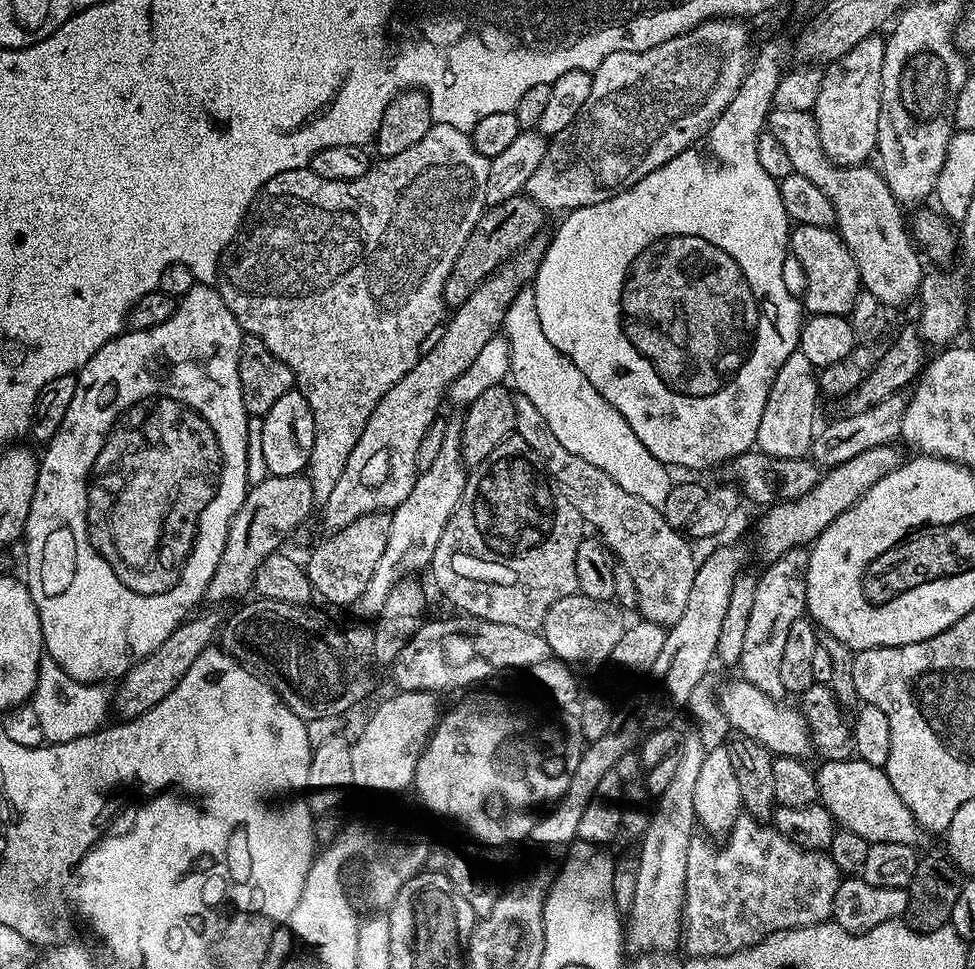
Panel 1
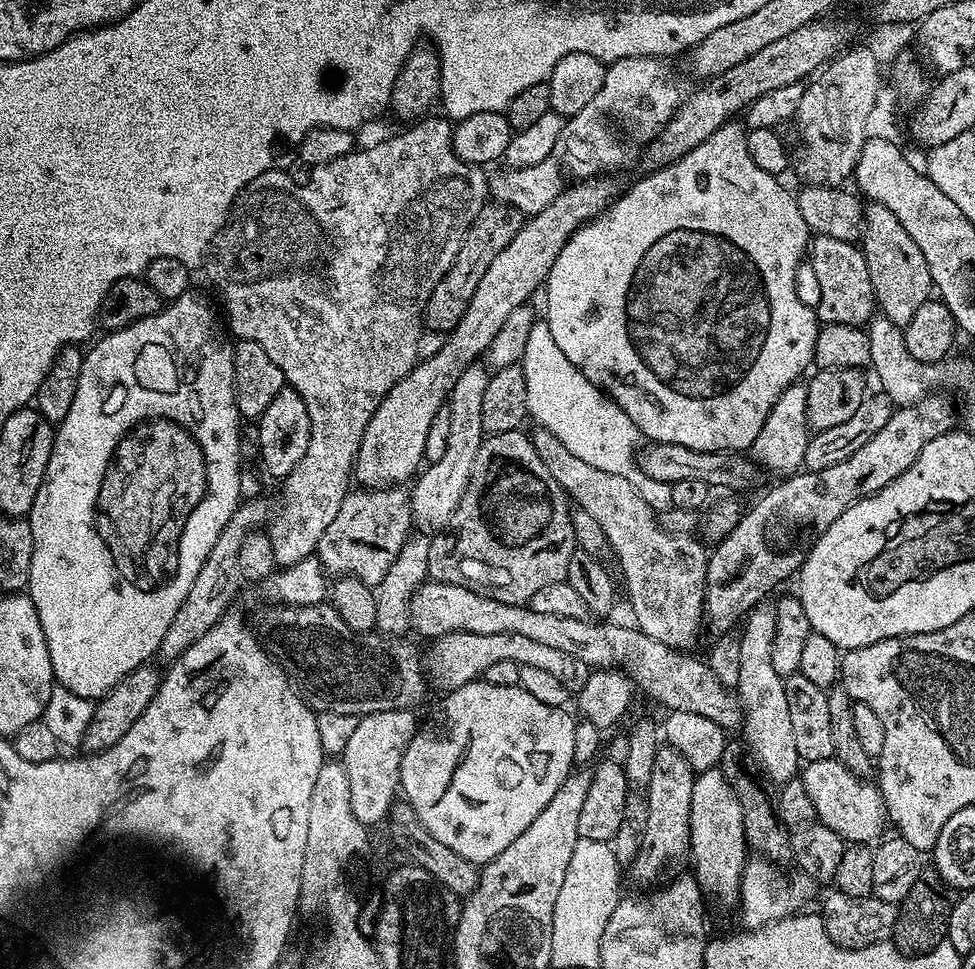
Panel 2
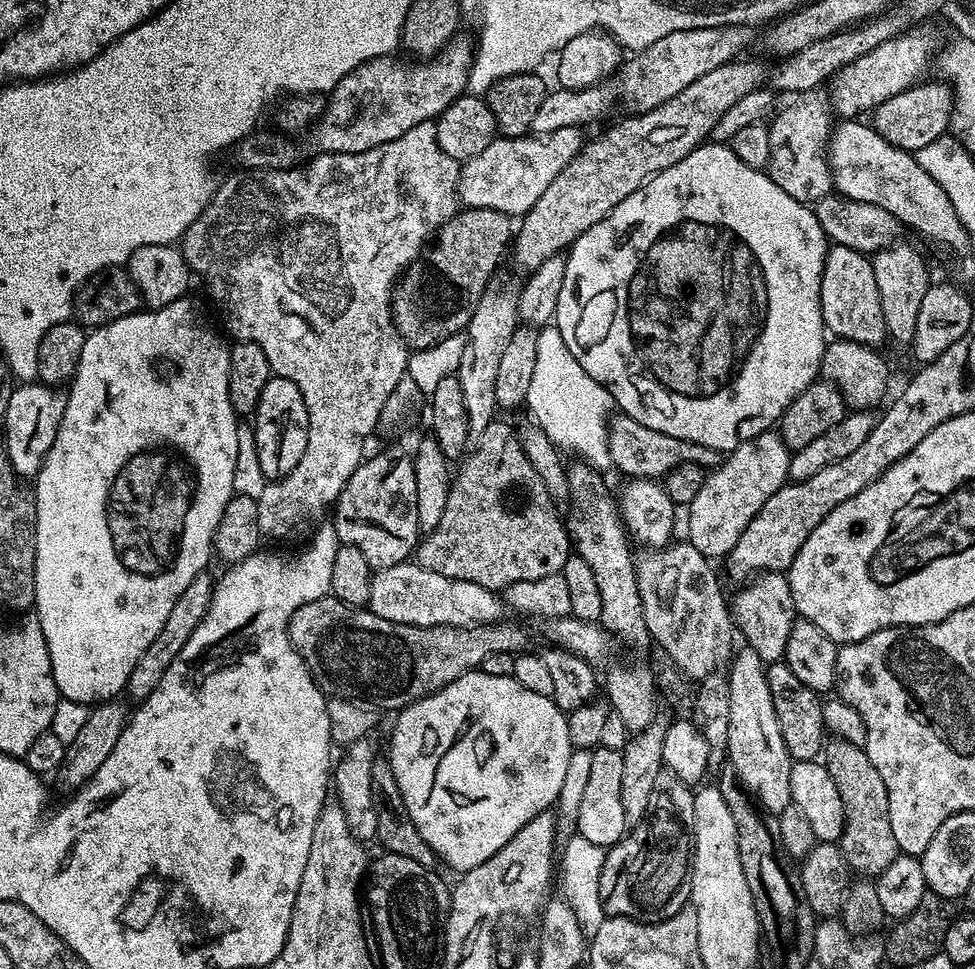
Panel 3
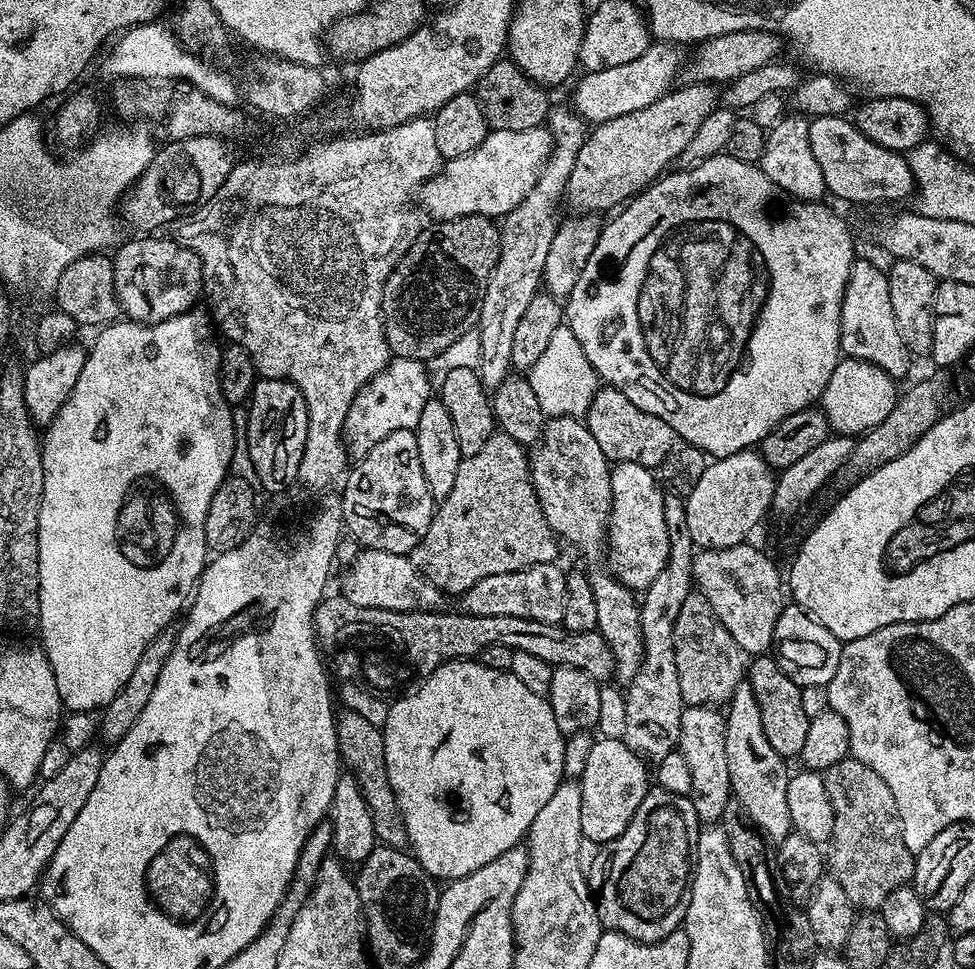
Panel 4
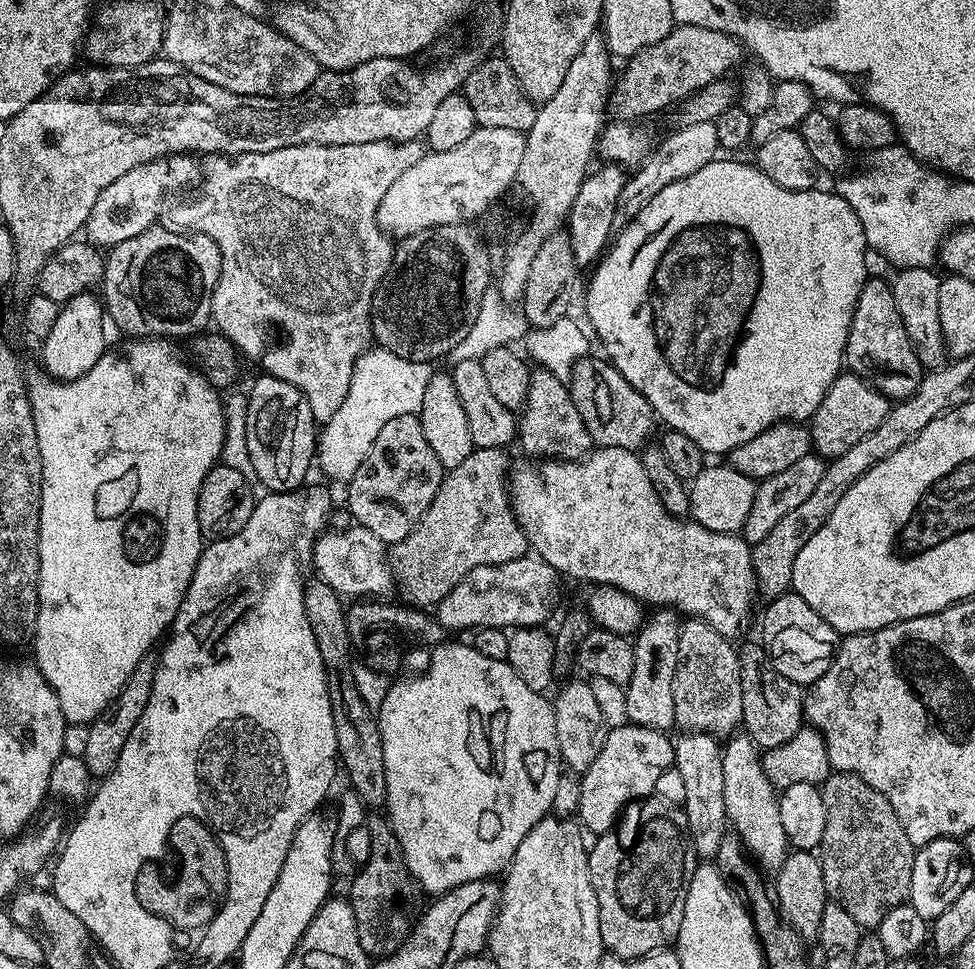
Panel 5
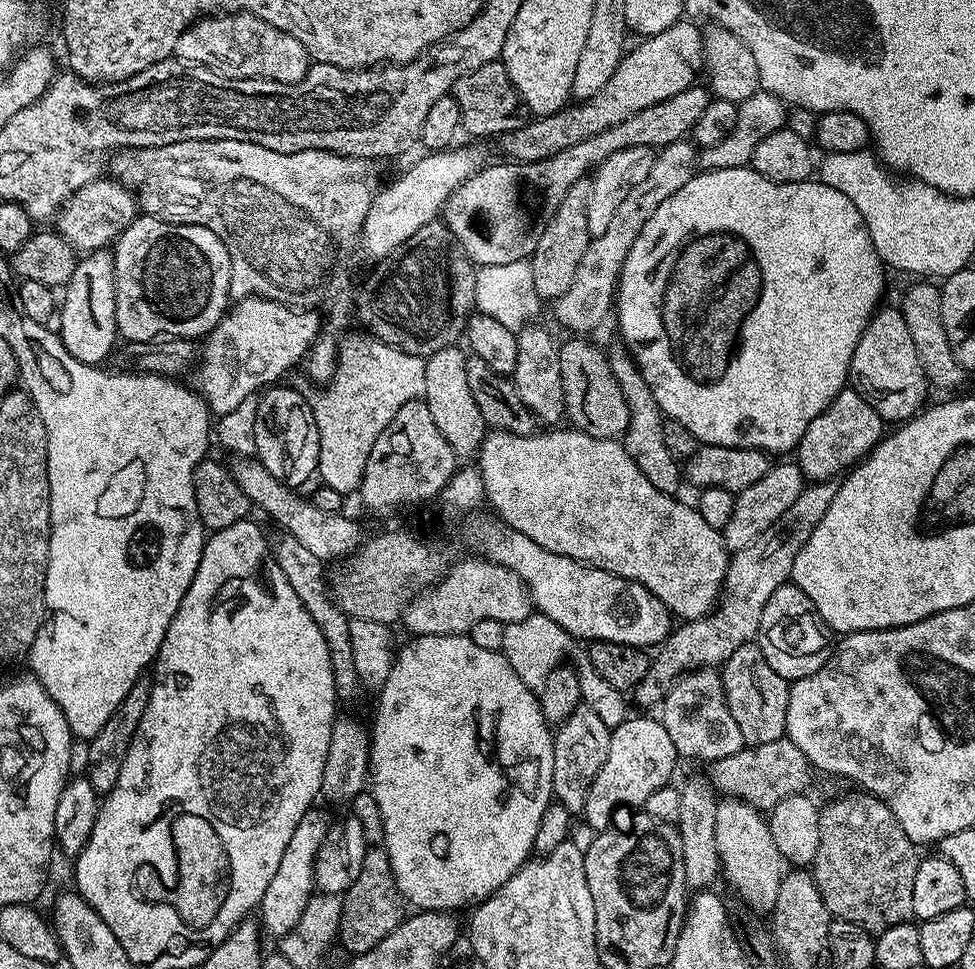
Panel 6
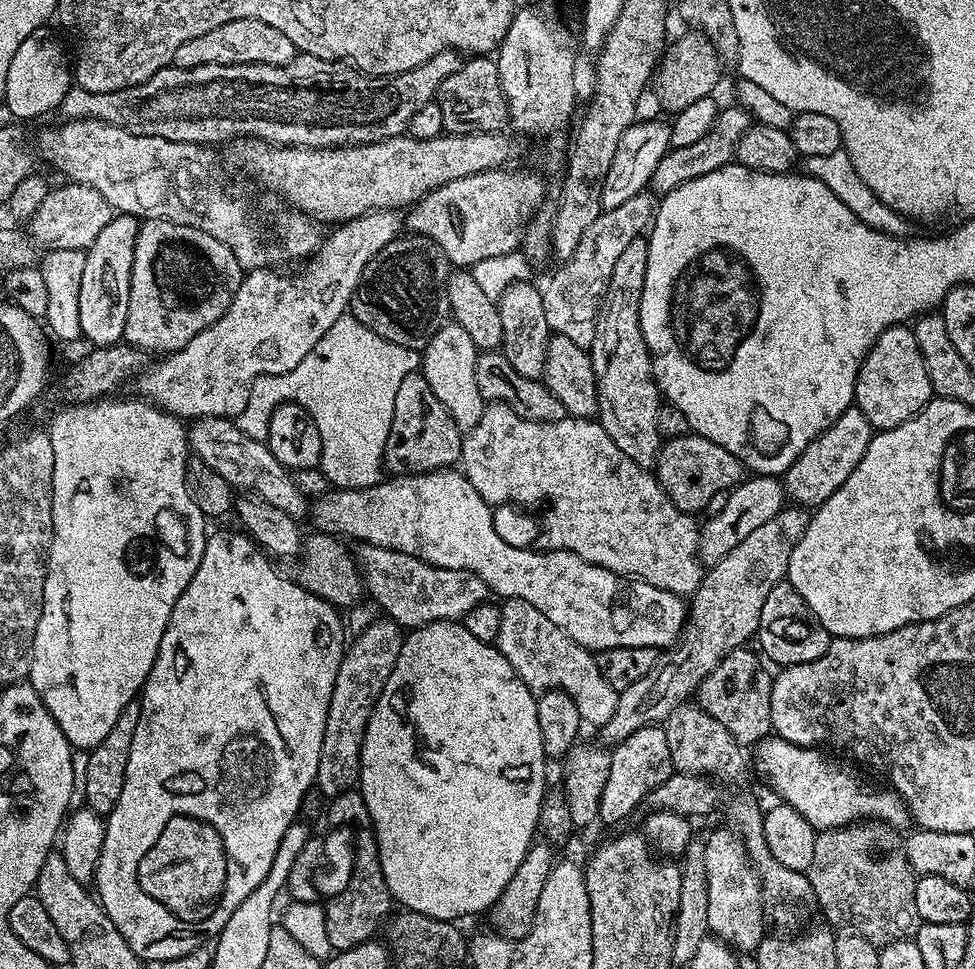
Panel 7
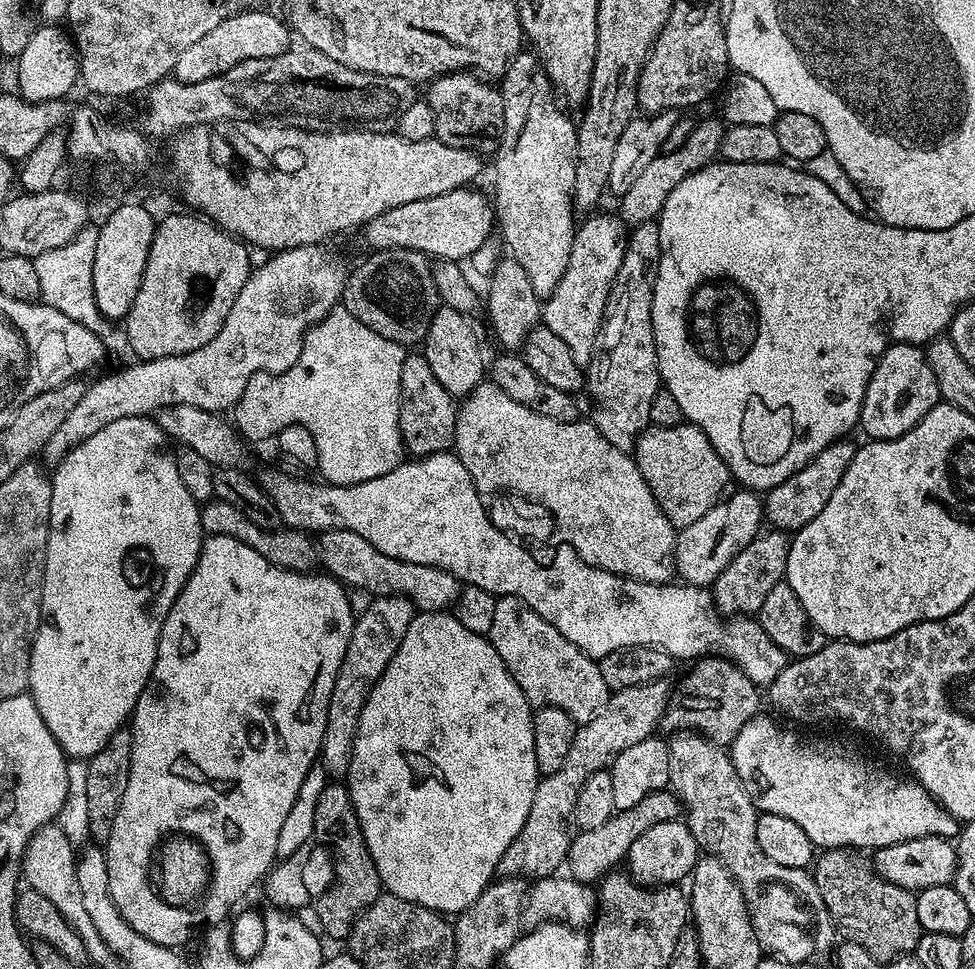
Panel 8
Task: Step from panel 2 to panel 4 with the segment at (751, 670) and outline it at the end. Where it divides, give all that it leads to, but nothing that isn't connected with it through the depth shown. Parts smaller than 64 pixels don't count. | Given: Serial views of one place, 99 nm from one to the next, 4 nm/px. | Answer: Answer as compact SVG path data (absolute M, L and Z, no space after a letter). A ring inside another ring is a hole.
M747 682L737 686L726 704L726 763L730 766L735 800L744 807L746 814L750 814L764 837L773 845L781 844L793 831L786 803L790 768L784 765L787 764L785 757L779 756L766 738L762 730L762 713L758 710L758 702L754 702L754 690L750 690Z

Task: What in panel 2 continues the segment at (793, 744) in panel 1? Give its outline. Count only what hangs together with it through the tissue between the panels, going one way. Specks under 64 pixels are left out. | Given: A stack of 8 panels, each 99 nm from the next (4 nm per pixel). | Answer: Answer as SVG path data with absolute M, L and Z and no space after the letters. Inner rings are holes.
M429 579L420 585L412 596L411 627L427 638L444 635L445 632L469 632L470 634L523 634L535 638L546 646L566 650L582 658L589 669L615 668L628 673L633 685L648 696L653 696L668 710L690 710L690 714L702 714L710 722L718 722L726 730L739 729L742 724L740 701L735 691L721 686L703 659L695 660L683 651L668 648L662 642L650 638L635 626L623 628L620 624L592 622L587 619L562 618L556 614L538 614L530 606L506 604L494 598L479 596L474 590L443 584Z

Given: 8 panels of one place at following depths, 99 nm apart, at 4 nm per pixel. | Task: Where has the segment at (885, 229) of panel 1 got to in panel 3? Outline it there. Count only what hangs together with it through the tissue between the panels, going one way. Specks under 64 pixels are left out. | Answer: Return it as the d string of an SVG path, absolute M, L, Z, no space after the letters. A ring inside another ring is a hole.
M897 242L871 257L874 279L878 281L878 298L882 298L882 318L886 318L889 337L904 346L911 345L914 329L918 327L918 310L922 307L922 297L926 295L930 283L928 268L916 248Z

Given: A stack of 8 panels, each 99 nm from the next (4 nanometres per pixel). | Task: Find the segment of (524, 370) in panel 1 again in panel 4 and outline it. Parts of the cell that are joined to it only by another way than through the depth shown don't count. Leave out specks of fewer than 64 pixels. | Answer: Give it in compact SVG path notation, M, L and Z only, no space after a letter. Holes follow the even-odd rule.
M560 323L558 330L554 330L546 351L534 366L528 369L526 378L538 397L538 406L542 406L545 417L575 416L584 418L588 415L590 402L596 396L598 377L594 366L582 354L582 346L578 338L574 338L574 330L570 330L567 323Z

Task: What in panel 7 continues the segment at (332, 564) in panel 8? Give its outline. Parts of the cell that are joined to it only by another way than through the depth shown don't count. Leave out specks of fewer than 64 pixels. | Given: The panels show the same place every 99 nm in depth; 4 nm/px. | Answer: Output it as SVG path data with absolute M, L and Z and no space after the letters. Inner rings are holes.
M361 543L357 548L360 549L354 552L356 565L360 567L367 595L377 609L387 619L400 625L401 629L421 628L439 620L463 621L464 615L474 610L474 606L489 599L488 586L482 582L482 578L478 578L478 574L470 574L466 570L435 568L433 564L410 554L386 550L373 544Z

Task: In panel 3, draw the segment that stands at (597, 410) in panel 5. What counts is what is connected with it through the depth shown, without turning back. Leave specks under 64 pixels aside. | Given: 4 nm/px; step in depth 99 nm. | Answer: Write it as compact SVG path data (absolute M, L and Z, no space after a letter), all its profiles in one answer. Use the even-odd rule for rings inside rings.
M623 414L611 417L608 425L608 445L612 468L625 472L625 477L638 480L659 481L667 476L670 470L674 470L674 466L683 464L696 464L702 469L711 470L722 460L721 453L714 451L710 446L686 442L682 438L670 438L670 434L650 430L650 426L642 426L634 422L634 418Z

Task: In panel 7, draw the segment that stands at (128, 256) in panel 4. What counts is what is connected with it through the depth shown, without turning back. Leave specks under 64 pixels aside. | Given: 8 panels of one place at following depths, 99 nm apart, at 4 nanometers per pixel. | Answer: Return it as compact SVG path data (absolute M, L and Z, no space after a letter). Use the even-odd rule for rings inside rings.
M169 220L143 221L138 230L130 270L130 306L126 310L124 340L149 354L176 352L186 346L194 334L202 334L202 330L226 314L241 279L242 269L238 258L234 258L230 246L218 242L214 234Z

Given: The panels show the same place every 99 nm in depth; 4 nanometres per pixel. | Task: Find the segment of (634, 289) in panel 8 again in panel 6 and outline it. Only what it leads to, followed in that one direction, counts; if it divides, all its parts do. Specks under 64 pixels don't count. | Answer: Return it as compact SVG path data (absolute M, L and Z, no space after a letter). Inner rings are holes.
M617 346L613 352L607 353L607 357L610 370L614 370L614 378L618 378L618 386L622 386L622 398L626 398L626 406L630 410L630 422L622 437L623 446L630 454L630 458L634 458L638 470L646 474L647 480L653 486L658 486L658 490L662 490L667 496L676 496L679 493L680 480L682 484L682 464L681 461L675 460L670 450L666 450L666 442L662 442L662 425L665 417L658 402L627 348Z

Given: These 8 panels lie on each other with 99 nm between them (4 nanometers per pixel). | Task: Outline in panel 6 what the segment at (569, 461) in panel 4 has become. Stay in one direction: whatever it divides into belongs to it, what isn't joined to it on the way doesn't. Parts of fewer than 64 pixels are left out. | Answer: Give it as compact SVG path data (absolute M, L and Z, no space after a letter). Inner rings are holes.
M529 322L516 332L518 362L514 362L511 382L518 390L518 398L526 402L537 421L544 426L556 426L565 419L562 394L562 362L560 344L540 322Z

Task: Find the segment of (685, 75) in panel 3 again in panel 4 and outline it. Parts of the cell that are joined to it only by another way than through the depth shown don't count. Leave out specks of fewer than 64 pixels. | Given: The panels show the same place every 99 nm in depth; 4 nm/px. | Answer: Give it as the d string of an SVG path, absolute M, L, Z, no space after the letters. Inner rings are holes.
M652 42L648 49L638 54L638 58L634 58L634 62L622 62L622 66L610 66L597 72L584 72L576 84L571 107L577 116L592 126L610 118L619 118L622 114L631 114L633 110L642 110L642 106L650 106L677 83L686 64L684 52L685 49L678 44Z

